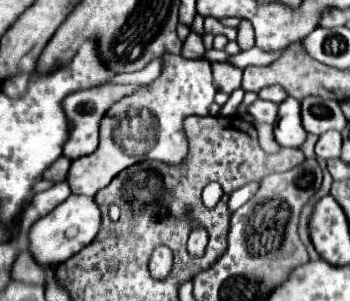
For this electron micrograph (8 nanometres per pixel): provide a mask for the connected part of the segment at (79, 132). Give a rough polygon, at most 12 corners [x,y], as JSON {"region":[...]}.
{"region":[[103,84],[67,96],[75,160],[99,146],[99,124],[115,102],[139,84]]}

